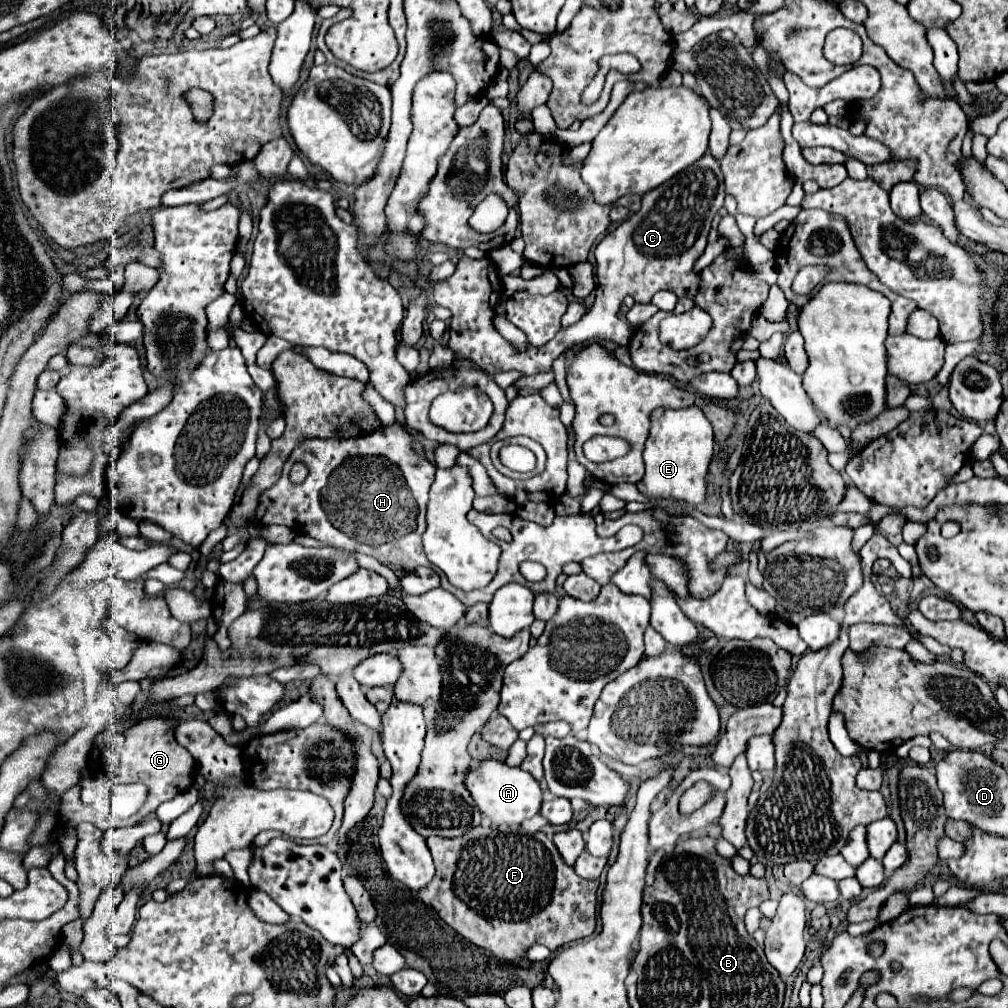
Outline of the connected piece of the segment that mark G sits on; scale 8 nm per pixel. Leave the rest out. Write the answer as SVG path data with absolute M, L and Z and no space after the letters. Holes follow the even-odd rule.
M146 717L140 719L136 725L126 729L124 733L114 733L112 737L106 739L102 757L106 763L106 773L112 777L114 783L146 783L150 787L150 797L146 805L130 819L116 821L118 827L126 825L136 825L150 813L158 809L160 803L170 801L172 797L188 791L194 785L194 773L198 771L198 765L194 765L194 757L190 753L184 753L184 749L178 745L174 739L174 729L180 723L176 717ZM188 777L188 779L186 779ZM188 783L188 785L186 785ZM188 787L188 789L184 789Z

